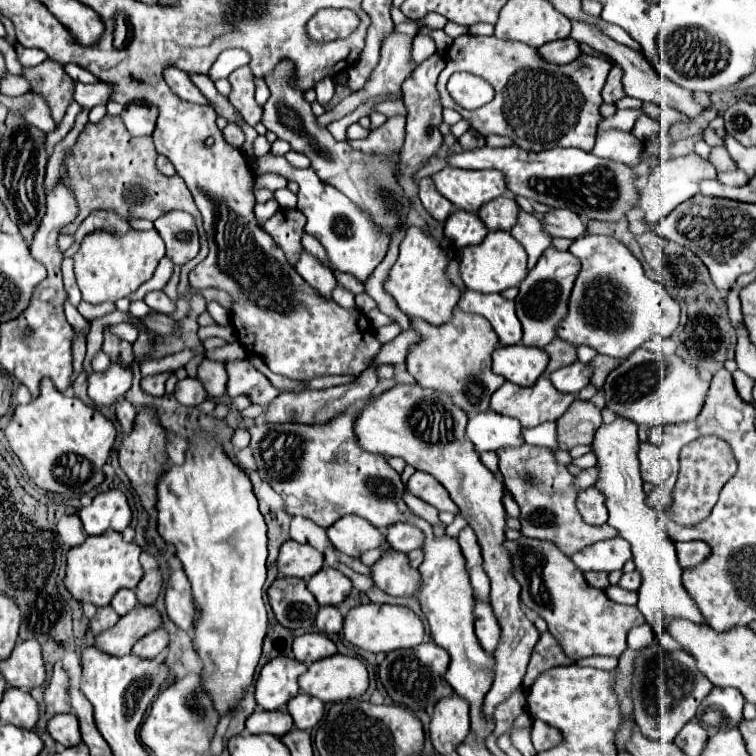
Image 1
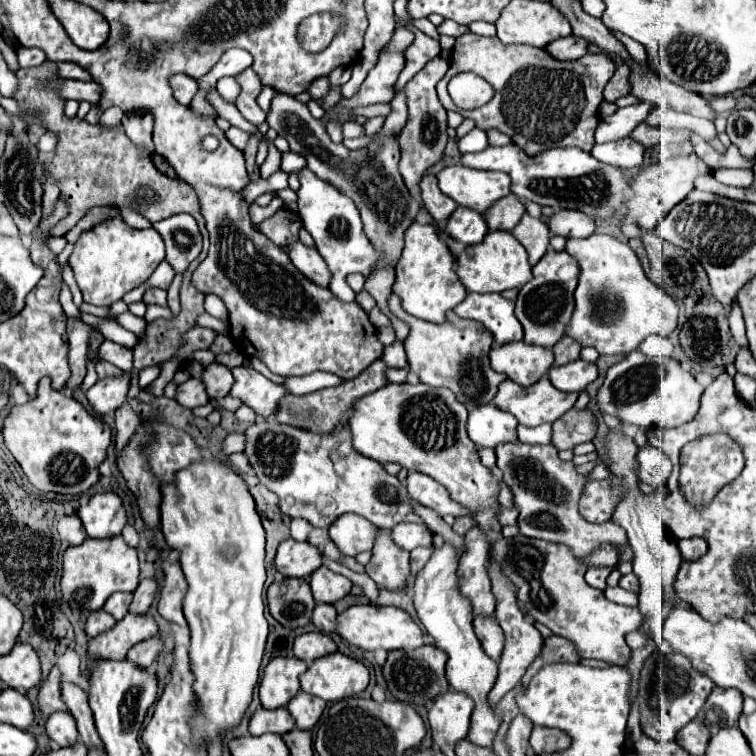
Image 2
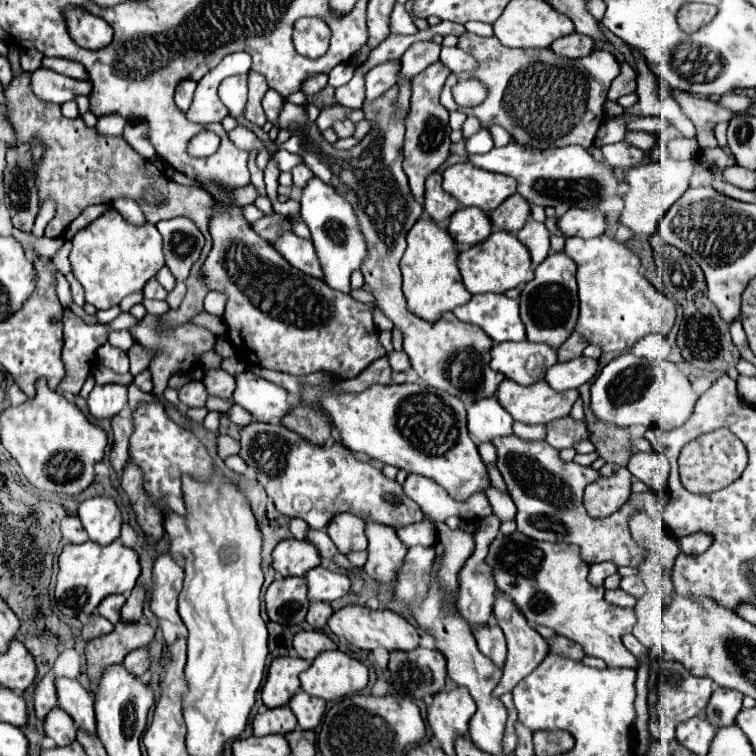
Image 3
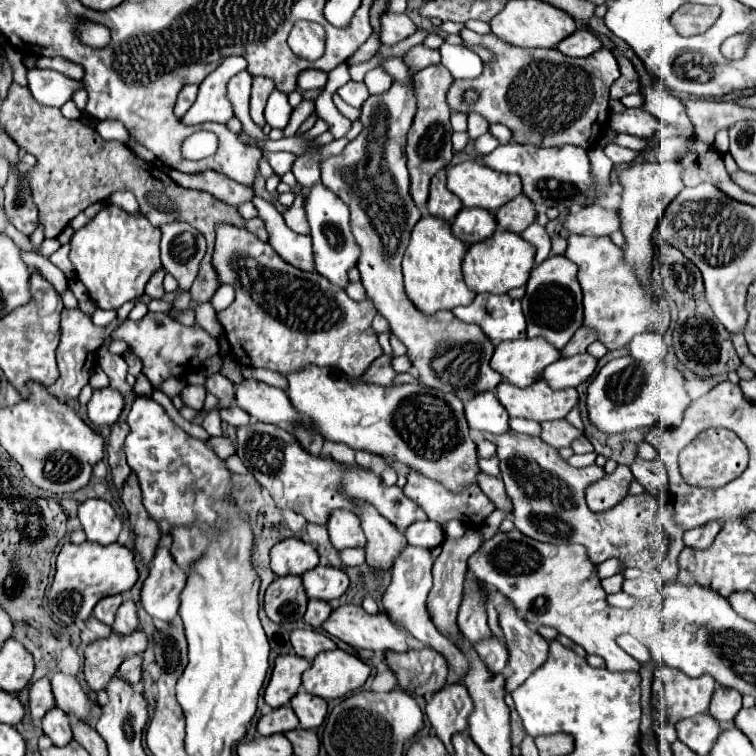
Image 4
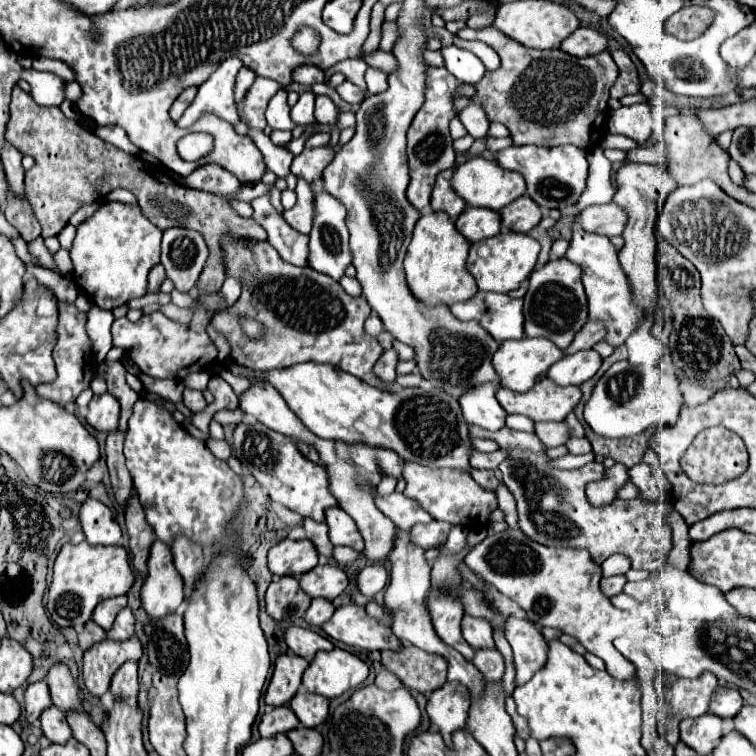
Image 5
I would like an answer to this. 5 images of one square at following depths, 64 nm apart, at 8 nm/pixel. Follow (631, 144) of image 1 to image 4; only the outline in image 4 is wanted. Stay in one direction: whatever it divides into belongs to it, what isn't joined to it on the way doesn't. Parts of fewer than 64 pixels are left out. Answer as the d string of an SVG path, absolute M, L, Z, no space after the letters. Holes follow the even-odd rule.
M608 144L608 146L606 146L606 156L608 156L616 166L632 164L632 162L638 158L638 154L640 154L640 152L622 148L622 146L618 146L618 144Z

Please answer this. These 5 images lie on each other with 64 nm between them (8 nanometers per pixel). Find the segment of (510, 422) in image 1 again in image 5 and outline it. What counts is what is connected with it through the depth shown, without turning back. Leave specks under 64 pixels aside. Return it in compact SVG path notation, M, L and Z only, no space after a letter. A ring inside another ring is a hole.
M482 384L468 394L460 396L460 406L468 424L480 426L484 430L500 430L504 428L506 410L496 400L498 384Z

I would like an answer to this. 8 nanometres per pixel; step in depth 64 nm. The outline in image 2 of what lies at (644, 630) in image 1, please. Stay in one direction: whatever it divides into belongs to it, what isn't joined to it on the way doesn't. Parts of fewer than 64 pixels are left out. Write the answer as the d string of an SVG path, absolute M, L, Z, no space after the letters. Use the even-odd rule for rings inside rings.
M634 630L634 632L630 632L630 634L626 636L626 644L628 644L632 650L642 648L644 644L648 644L648 636L646 636L642 630Z

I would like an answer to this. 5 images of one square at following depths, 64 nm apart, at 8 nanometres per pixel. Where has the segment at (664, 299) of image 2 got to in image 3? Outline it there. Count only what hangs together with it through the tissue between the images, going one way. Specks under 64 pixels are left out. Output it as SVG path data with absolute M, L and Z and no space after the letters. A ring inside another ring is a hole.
M604 234L590 240L566 238L564 252L578 264L576 280L578 280L580 312L574 330L584 340L588 340L588 344L600 346L602 352L622 352L632 348L646 334L658 332L666 336L672 330L672 310L668 310L668 296L654 290L654 286L640 272L636 272L636 266L628 266L628 256L620 256L620 242L604 240Z

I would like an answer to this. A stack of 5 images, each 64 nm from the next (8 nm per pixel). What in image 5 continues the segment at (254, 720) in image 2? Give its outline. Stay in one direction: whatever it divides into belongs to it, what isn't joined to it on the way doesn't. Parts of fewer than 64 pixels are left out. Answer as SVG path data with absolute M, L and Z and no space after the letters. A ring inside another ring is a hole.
M278 706L278 708L268 710L262 716L262 722L258 724L258 732L260 732L260 736L270 738L274 734L288 732L288 730L296 728L298 724L300 724L300 720L296 718L296 714L288 706Z

